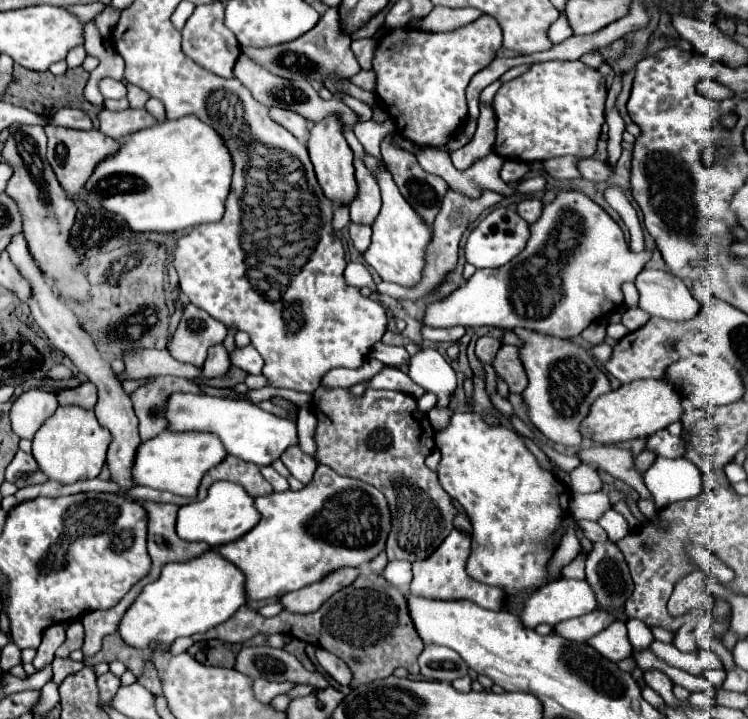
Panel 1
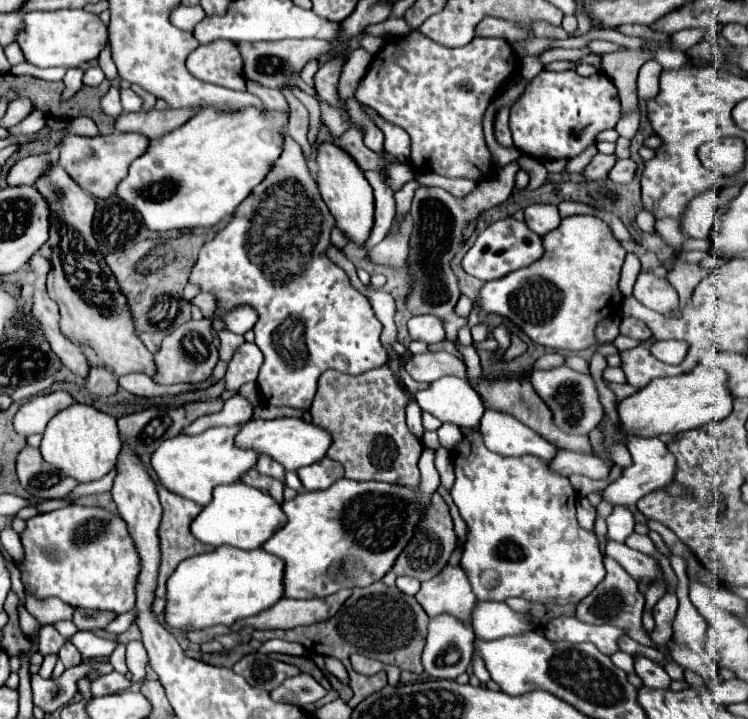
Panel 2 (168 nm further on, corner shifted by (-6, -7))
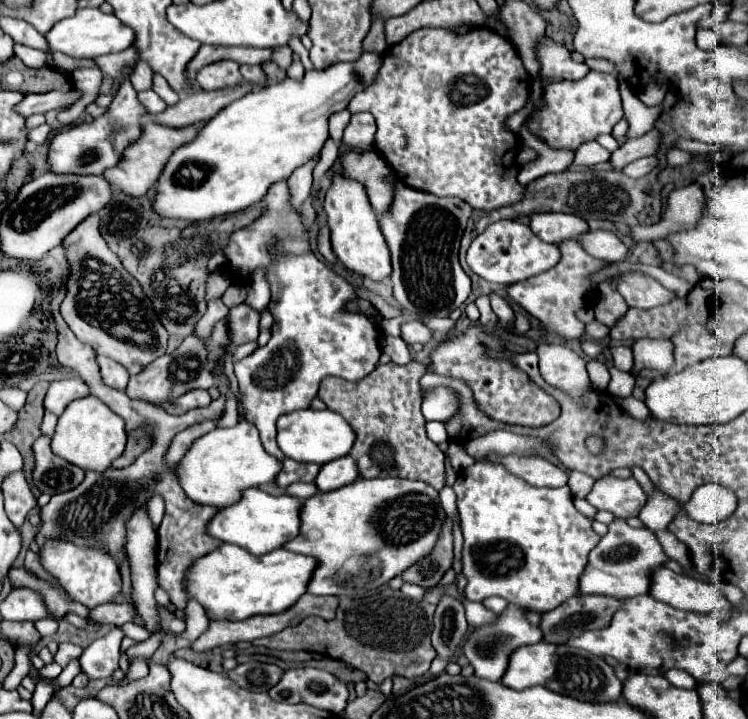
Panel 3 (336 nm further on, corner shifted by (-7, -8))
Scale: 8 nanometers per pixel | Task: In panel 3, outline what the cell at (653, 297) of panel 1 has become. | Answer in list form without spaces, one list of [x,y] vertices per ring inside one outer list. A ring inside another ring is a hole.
[[[621,273],[617,279],[617,289],[625,297],[627,305],[637,309],[653,309],[675,299],[673,291],[643,273]]]

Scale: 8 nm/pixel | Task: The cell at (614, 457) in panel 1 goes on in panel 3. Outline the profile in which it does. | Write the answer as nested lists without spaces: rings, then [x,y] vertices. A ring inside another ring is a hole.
[[[489,455],[491,461],[503,463],[511,473],[525,479],[533,487],[563,487],[569,481],[569,473],[541,457],[517,457],[517,455]]]

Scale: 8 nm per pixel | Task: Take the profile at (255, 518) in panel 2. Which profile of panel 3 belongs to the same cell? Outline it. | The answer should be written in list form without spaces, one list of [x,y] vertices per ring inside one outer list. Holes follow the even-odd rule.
[[[247,489],[241,493],[241,499],[235,505],[223,507],[219,513],[215,513],[215,517],[207,523],[207,533],[219,541],[235,543],[251,555],[265,555],[279,549],[283,541],[289,541],[299,533],[299,509],[301,501],[291,495],[275,497],[261,489]]]

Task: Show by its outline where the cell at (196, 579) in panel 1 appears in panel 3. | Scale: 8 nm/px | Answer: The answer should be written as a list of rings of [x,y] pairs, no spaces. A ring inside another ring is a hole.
[[[223,543],[219,549],[193,561],[185,573],[185,591],[195,599],[211,621],[237,621],[257,615],[257,611],[287,611],[307,589],[315,559],[285,549],[275,549],[255,557],[237,545]]]

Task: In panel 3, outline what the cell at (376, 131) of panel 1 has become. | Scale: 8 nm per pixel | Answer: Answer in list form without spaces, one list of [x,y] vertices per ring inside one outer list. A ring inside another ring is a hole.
[[[353,113],[349,125],[345,127],[343,143],[371,151],[371,147],[375,145],[375,133],[377,127],[371,113]]]

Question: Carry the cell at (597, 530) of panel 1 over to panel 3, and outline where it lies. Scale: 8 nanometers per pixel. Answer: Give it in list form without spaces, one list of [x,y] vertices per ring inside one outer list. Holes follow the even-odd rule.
[[[659,567],[651,573],[649,593],[657,601],[669,603],[675,609],[707,613],[717,623],[723,623],[729,617],[731,609],[731,603],[715,585],[679,575],[667,567]]]

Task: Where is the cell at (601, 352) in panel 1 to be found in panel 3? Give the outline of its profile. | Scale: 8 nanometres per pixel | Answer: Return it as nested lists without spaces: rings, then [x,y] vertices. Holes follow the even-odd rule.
[[[589,361],[589,363],[587,363],[587,371],[589,371],[591,381],[593,381],[595,387],[601,387],[601,389],[607,387],[607,383],[609,383],[609,373],[607,373],[605,365],[601,365],[601,363],[597,363],[597,361]]]

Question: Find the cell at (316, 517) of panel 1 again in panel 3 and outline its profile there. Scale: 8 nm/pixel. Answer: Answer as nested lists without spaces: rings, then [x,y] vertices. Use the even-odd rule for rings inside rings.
[[[357,479],[345,487],[325,493],[325,497],[317,493],[315,497],[305,499],[301,505],[299,535],[287,541],[283,549],[301,555],[311,555],[317,561],[317,567],[311,575],[311,583],[307,585],[307,593],[357,597],[385,585],[389,579],[401,575],[403,569],[425,557],[437,541],[443,519],[445,511],[441,507],[439,493],[425,481]]]

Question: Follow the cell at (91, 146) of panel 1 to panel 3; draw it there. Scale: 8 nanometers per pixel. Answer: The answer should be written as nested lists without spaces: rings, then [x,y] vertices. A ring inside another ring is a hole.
[[[143,121],[141,137],[137,137],[135,141],[131,141],[131,145],[127,145],[127,149],[123,149],[123,161],[119,161],[119,165],[115,165],[115,169],[105,169],[103,177],[107,177],[107,181],[111,181],[111,185],[115,185],[119,191],[123,191],[129,197],[145,195],[151,189],[151,185],[157,181],[169,155],[179,145],[191,141],[195,137],[195,129],[197,129],[197,125],[191,125],[185,129],[169,129],[169,127],[157,125],[153,121]]]

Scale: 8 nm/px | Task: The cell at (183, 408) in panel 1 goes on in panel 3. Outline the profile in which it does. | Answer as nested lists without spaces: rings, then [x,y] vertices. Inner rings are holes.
[[[329,409],[323,411],[295,411],[279,417],[277,421],[277,445],[285,453],[285,457],[295,459],[295,461],[311,461],[311,463],[327,463],[331,459],[339,459],[349,453],[351,445],[355,441],[355,433],[349,427],[349,423],[339,415]]]

